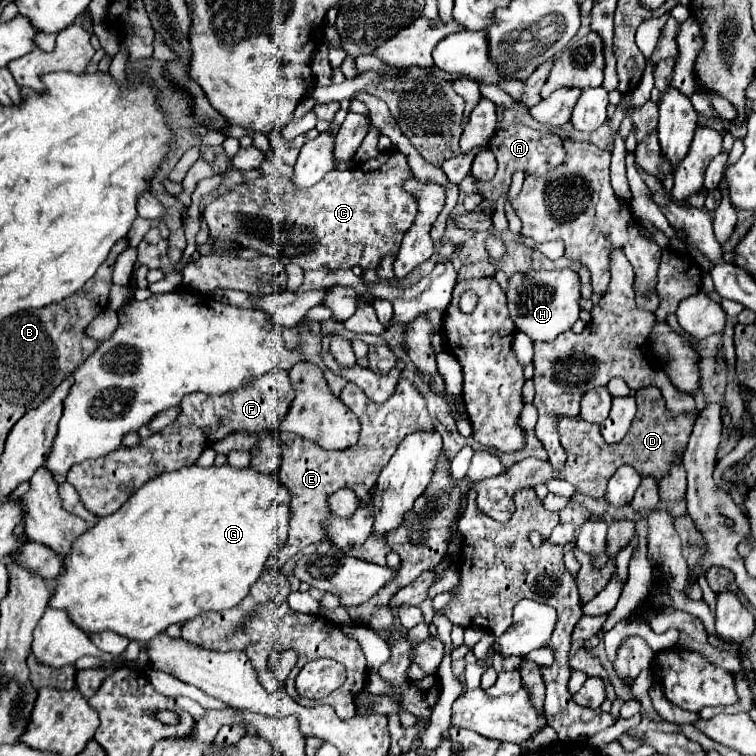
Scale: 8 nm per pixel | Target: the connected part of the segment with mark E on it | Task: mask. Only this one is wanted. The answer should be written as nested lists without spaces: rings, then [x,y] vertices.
[[[402,379],[394,391],[394,395],[386,403],[376,404],[369,400],[365,393],[354,383],[348,383],[340,395],[342,403],[360,419],[362,433],[356,447],[344,451],[326,451],[312,441],[306,441],[294,433],[280,433],[280,449],[282,449],[282,465],[278,471],[278,481],[290,489],[290,529],[286,545],[276,551],[274,559],[270,559],[276,567],[282,567],[292,555],[300,549],[308,547],[310,543],[324,541],[326,533],[322,521],[330,517],[328,511],[328,497],[338,489],[352,489],[358,499],[368,501],[372,487],[376,485],[378,473],[386,467],[394,451],[398,449],[400,441],[414,433],[414,431],[432,431],[434,425],[426,411],[426,401],[416,391],[412,383]]]

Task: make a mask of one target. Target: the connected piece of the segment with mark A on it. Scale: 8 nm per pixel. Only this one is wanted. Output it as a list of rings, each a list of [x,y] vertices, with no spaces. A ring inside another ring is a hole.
[[[510,125],[508,129],[498,131],[492,137],[492,153],[498,159],[498,171],[492,181],[484,183],[478,181],[478,187],[482,195],[490,201],[496,201],[502,193],[510,189],[510,179],[514,171],[528,171],[530,175],[546,175],[550,169],[558,167],[564,161],[564,149],[562,149],[562,139],[556,135],[546,135],[536,129],[530,129],[526,125]]]

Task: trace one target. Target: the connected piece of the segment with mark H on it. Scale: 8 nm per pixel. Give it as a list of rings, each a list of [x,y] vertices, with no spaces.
[[[554,269],[554,271],[528,271],[514,273],[508,279],[508,287],[504,291],[510,319],[514,321],[516,331],[526,333],[532,341],[552,341],[560,333],[568,331],[580,313],[580,277],[570,269]]]

